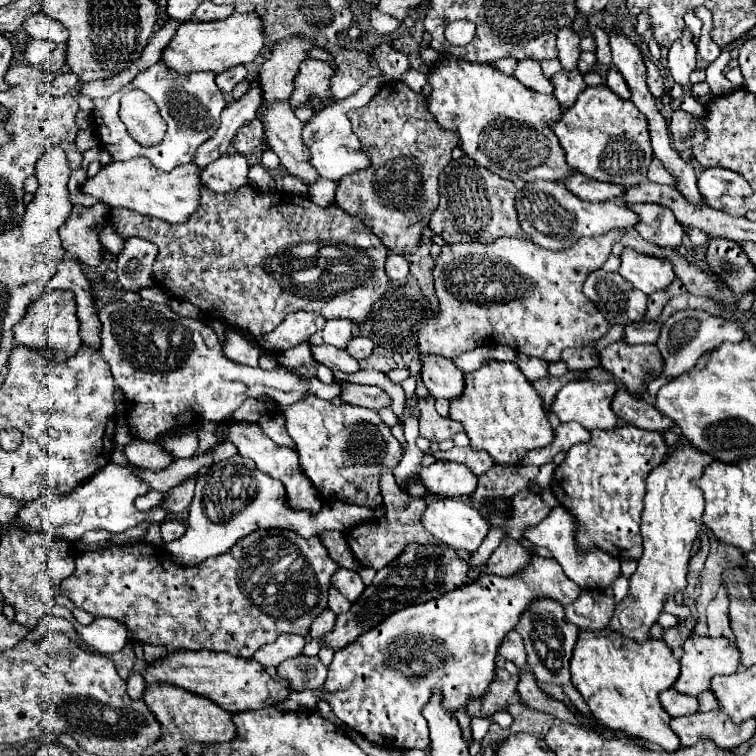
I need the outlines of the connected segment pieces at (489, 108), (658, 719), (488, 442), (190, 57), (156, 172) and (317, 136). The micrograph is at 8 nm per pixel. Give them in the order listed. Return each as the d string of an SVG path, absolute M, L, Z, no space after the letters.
M444 56L428 72L432 92L428 110L444 130L458 132L466 156L504 180L564 180L572 168L564 160L550 122L560 120L562 110L554 96L532 92L514 76L508 76L488 62L466 62Z
M606 628L604 632L580 632L570 660L570 672L572 684L578 688L578 692L590 706L594 718L600 720L600 724L620 734L632 738L636 736L644 744L656 744L664 752L676 752L680 748L680 738L670 728L672 716L660 704L660 692L672 688L680 676L680 664L674 660L672 650L666 646L664 640L650 638L644 644L636 644L634 640L628 640L624 636L616 636L616 632L612 632L610 628Z
M488 362L476 372L466 374L464 396L460 396L460 400L450 402L450 418L464 426L464 432L470 438L470 446L474 450L488 452L494 464L504 468L518 466L524 460L526 452L540 448L544 444L552 444L554 440L554 430L542 408L542 398L538 396L534 386L526 380L526 376L520 372L520 368L514 362Z
M234 12L232 16L228 16L224 20L216 20L216 22L180 24L174 38L164 48L160 62L168 64L168 68L178 74L190 74L190 72L198 72L198 70L208 70L208 72L220 74L232 66L252 62L264 46L262 34L264 34L262 20L256 12L252 12L252 14Z
M132 158L128 162L106 164L94 178L88 178L82 186L84 194L98 198L110 208L128 208L146 216L166 220L170 224L188 220L198 208L198 190L200 190L200 172L196 164L184 164L172 172L156 168L148 158Z
M384 78L368 80L356 94L352 94L346 100L340 100L336 104L330 104L330 108L324 108L324 110L316 112L314 120L304 126L304 140L308 140L308 146L310 146L310 152L312 152L312 166L318 170L318 174L322 178L338 182L352 172L360 172L360 170L368 168L368 164L370 164L368 156L364 154L358 136L352 132L352 124L350 124L346 112L352 110L352 108L364 106L380 90L382 82L384 82Z

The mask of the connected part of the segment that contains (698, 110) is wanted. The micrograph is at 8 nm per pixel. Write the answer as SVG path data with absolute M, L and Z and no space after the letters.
M684 96L682 104L680 104L680 110L688 112L692 116L702 116L704 114L704 106L696 98L692 98L692 96Z

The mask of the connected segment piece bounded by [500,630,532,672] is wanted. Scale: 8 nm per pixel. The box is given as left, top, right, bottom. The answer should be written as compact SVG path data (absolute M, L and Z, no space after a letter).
M512 630L512 632L506 636L504 644L500 646L500 654L502 654L506 660L514 662L522 672L532 672L532 668L528 666L528 654L526 654L526 650L524 650L522 636L520 636L516 630Z

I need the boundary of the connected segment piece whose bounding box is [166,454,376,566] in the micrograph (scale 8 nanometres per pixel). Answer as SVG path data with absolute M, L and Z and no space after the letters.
M236 454L216 464L212 470L198 478L196 494L190 502L190 512L186 520L186 534L166 544L166 550L178 564L196 566L210 556L220 556L228 552L238 540L256 532L260 528L258 522L272 522L272 528L292 530L302 538L312 538L324 528L348 532L348 528L354 528L356 524L362 524L364 520L372 520L376 516L372 508L360 508L356 504L344 502L326 502L320 516L308 516L308 512L292 512L284 504L284 500L286 490L280 480L266 476L256 468L256 464L252 464L252 460Z

